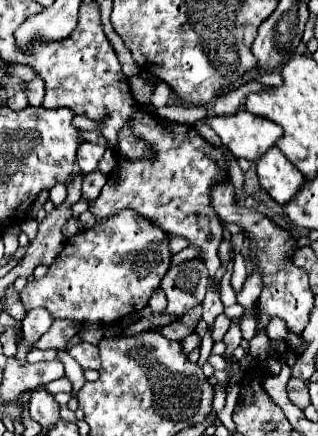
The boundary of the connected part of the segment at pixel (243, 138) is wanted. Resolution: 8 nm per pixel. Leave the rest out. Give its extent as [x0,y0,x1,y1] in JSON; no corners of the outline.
[206,111,282,161]

